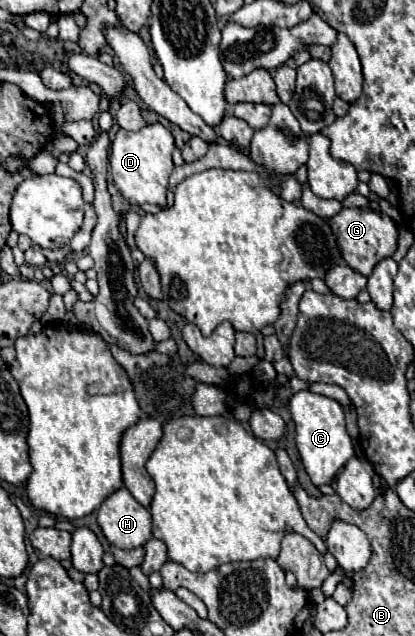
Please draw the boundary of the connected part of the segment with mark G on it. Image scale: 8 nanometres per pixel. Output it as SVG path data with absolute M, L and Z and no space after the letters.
M342 208L336 216L332 216L328 220L334 236L336 236L336 242L338 242L338 250L344 258L344 262L360 272L362 276L370 276L374 266L392 256L394 250L396 250L396 242L398 242L398 230L396 230L396 224L390 216L386 214L376 214L372 212L370 208Z

